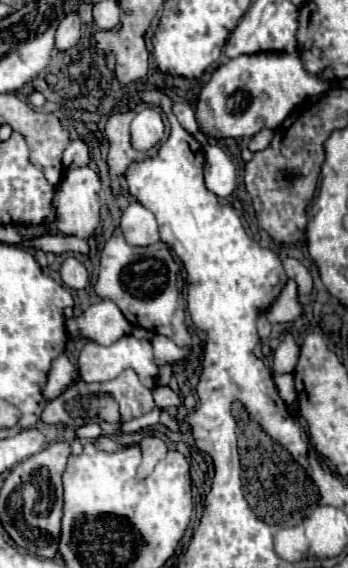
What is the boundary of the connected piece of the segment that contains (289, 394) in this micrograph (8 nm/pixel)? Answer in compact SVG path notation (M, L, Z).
M275 375L275 385L285 403L293 403L297 399L297 393L293 387L293 375Z

